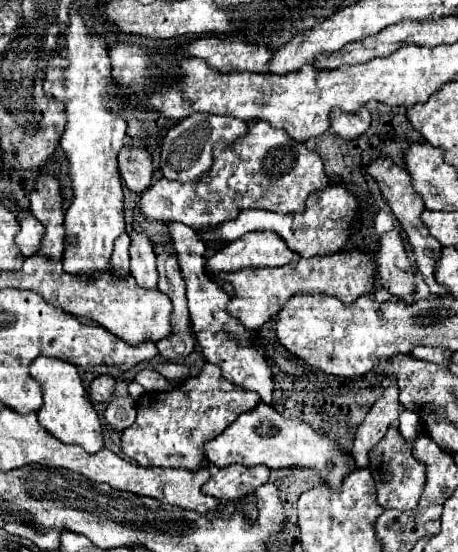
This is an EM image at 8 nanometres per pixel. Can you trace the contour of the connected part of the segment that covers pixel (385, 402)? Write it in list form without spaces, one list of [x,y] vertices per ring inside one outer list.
[[[391,379],[389,387],[383,391],[379,401],[369,409],[367,417],[355,429],[353,441],[353,457],[357,467],[369,467],[369,453],[377,447],[381,437],[387,433],[391,421],[399,417],[399,387],[397,381]]]

